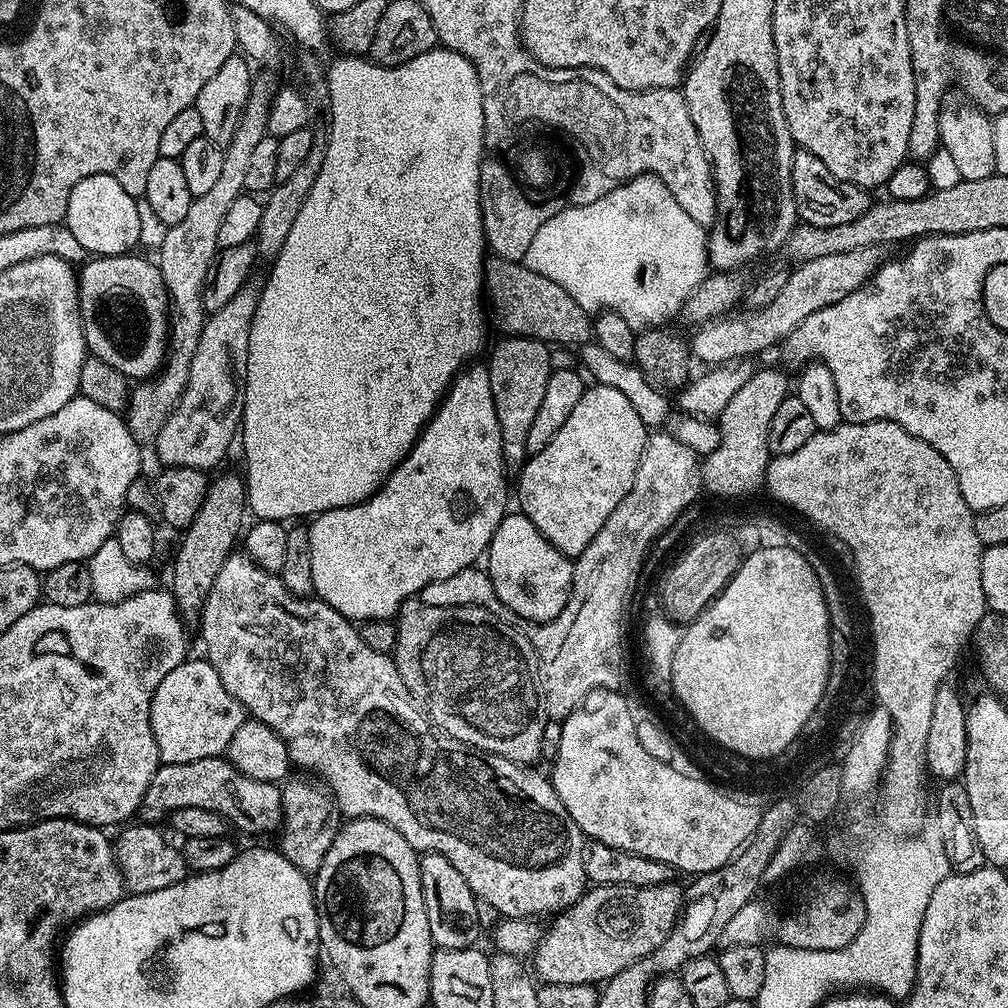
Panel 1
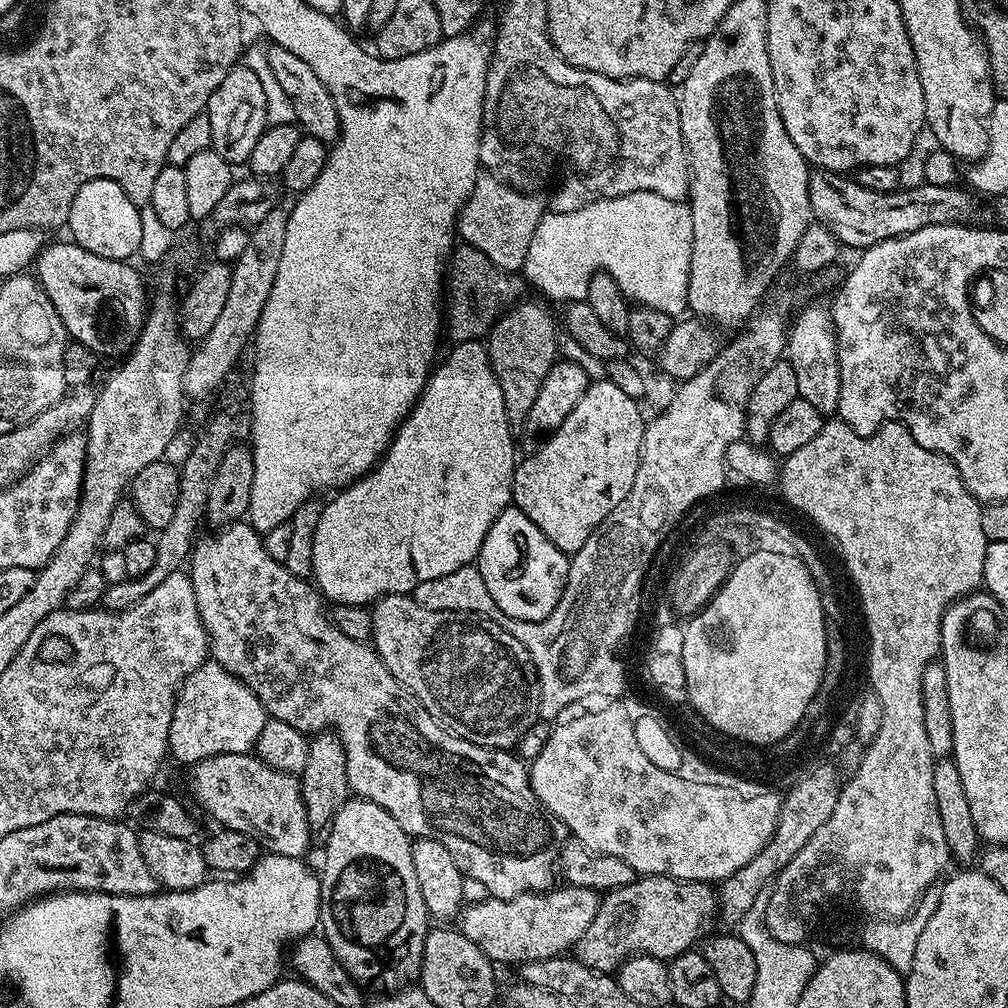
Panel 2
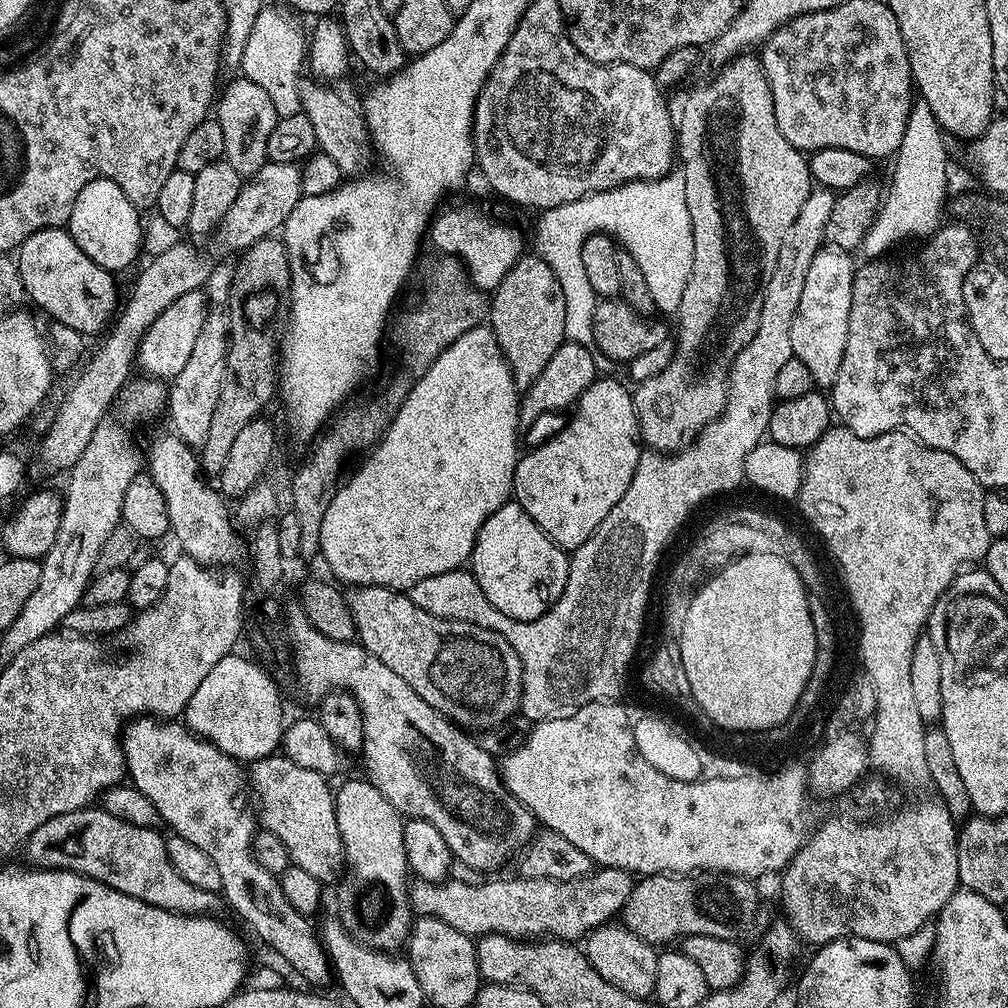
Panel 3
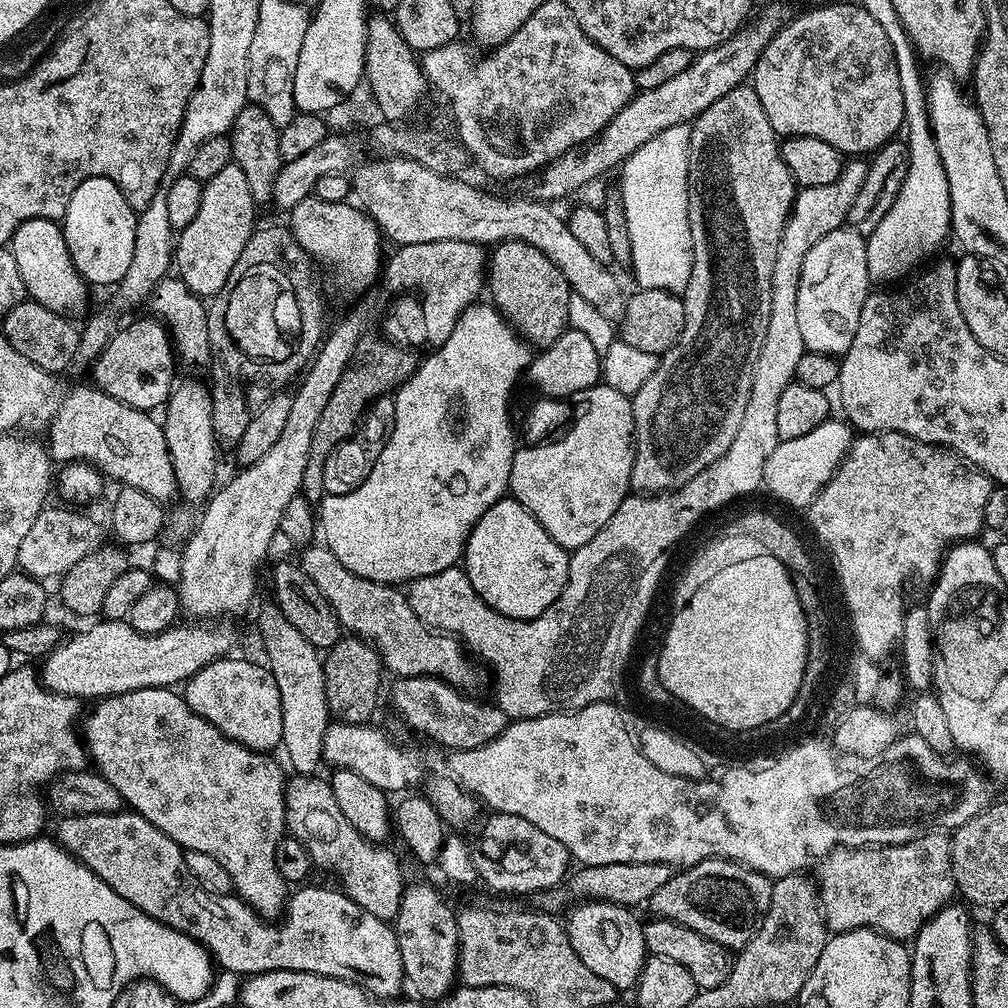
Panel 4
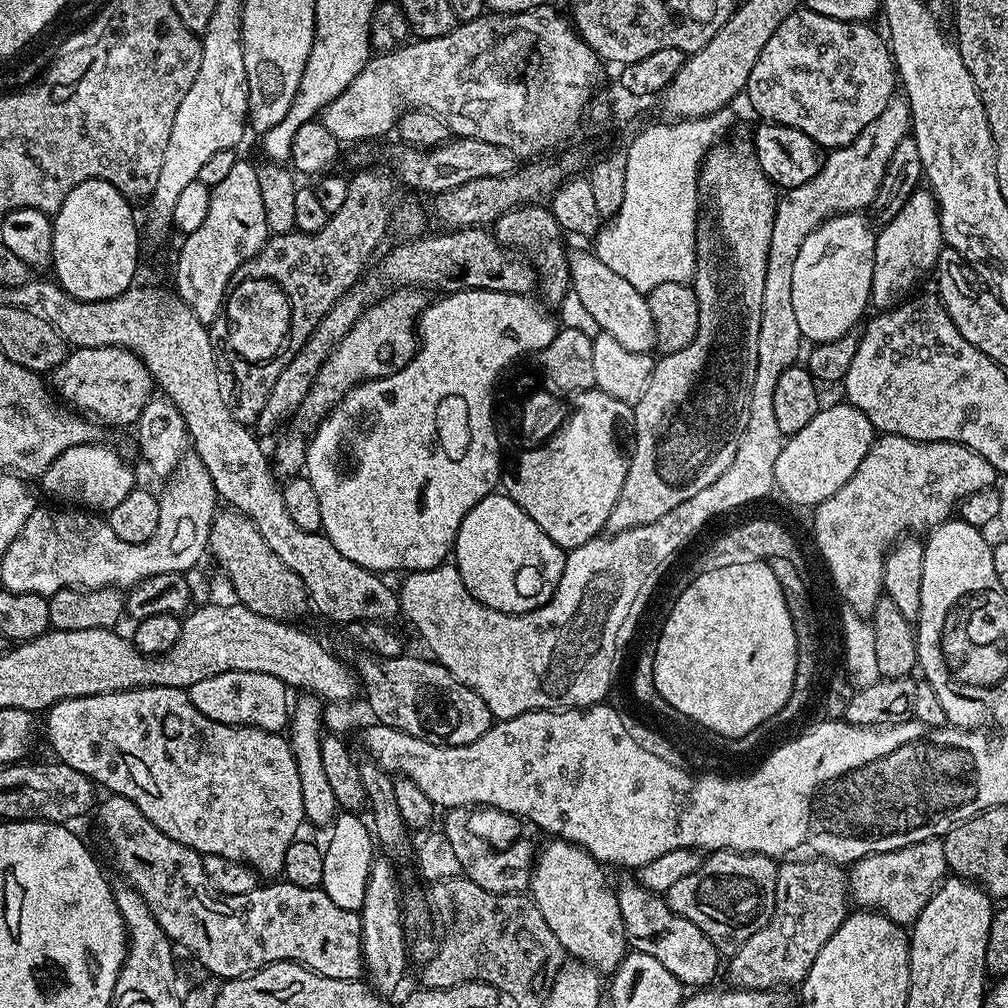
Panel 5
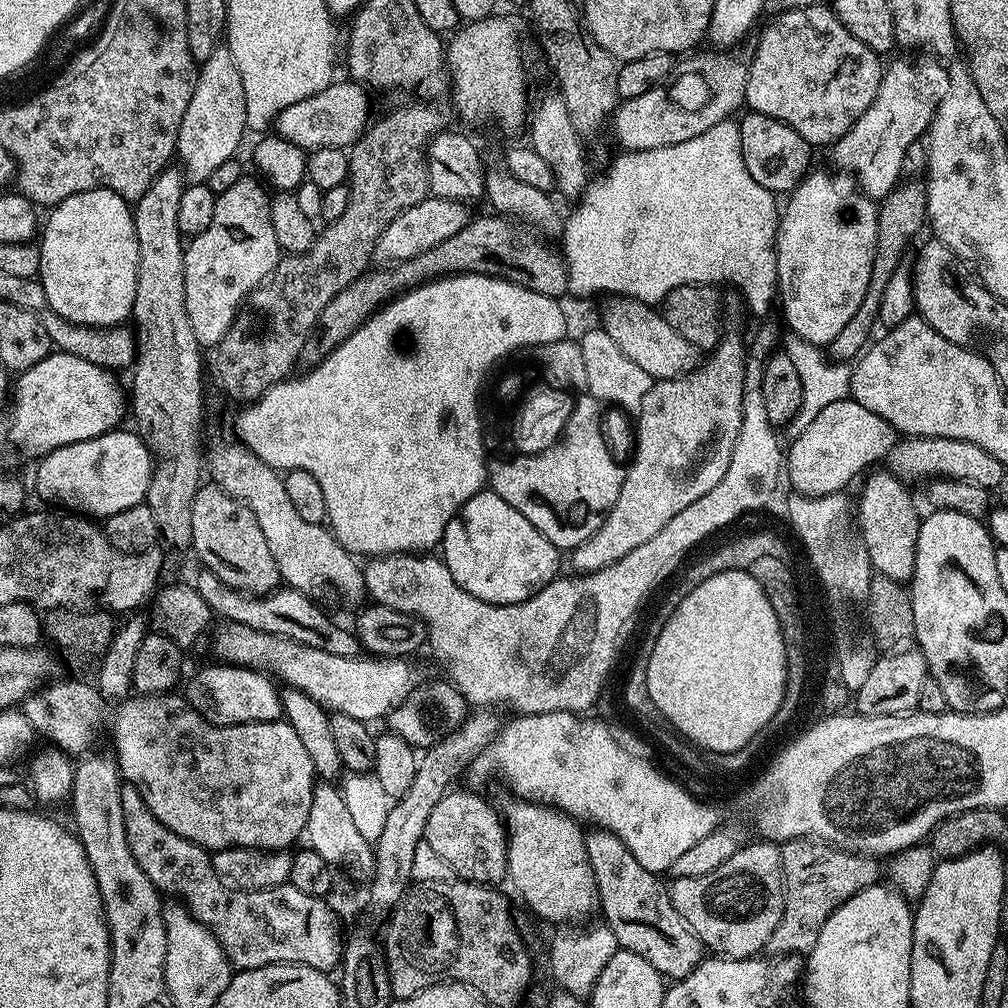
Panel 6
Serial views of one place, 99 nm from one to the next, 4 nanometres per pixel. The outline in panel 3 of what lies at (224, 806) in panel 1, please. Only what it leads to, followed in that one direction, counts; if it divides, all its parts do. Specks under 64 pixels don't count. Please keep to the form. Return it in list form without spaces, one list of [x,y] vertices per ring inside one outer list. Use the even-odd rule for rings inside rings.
[[[273,754],[251,761],[246,780],[254,797],[259,823],[270,834],[274,834],[282,846],[286,846],[289,861],[295,867],[306,870],[306,874],[320,881],[321,885],[331,885],[342,872],[342,849],[336,798],[333,785],[328,785],[329,777],[323,776],[318,770],[306,770],[306,766],[298,766],[298,762],[288,756]]]

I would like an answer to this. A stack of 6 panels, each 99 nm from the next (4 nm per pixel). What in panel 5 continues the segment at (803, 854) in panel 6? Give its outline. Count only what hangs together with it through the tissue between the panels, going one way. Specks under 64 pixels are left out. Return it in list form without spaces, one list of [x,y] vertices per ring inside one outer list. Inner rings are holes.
[[[792,858],[776,869],[776,901],[772,917],[746,942],[731,953],[726,976],[735,987],[743,990],[783,989],[784,984],[804,983],[818,950],[830,942],[834,930],[842,926],[850,912],[848,877],[841,865],[819,858]],[[789,863],[789,864],[788,864]]]

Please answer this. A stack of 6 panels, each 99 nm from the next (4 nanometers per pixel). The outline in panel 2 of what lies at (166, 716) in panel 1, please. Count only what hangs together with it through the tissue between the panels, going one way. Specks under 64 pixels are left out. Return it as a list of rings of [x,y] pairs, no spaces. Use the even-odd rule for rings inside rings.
[[[205,660],[208,665],[208,684],[200,680],[200,688],[196,692],[179,692],[176,698],[176,709],[172,717],[176,720],[176,732],[180,728],[188,728],[188,736],[208,736],[208,744],[200,744],[196,752],[204,752],[208,748],[207,758],[218,754],[242,754],[252,752],[258,742],[258,734],[262,734],[262,726],[270,718],[264,711],[262,702],[250,690],[248,684],[243,684],[234,674],[230,674],[217,660]]]

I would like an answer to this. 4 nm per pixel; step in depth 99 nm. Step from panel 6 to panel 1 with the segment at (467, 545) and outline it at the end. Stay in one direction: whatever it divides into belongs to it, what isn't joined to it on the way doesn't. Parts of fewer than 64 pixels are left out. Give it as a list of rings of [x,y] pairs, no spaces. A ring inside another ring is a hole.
[[[523,514],[512,515],[505,515],[504,520],[498,526],[498,530],[494,530],[494,538],[488,543],[486,553],[486,561],[488,560],[486,571],[492,580],[498,598],[506,606],[510,606],[510,610],[514,610],[514,614],[521,621],[547,622],[553,620],[559,612],[564,611],[568,595],[574,591],[572,587],[573,561],[569,557],[563,556],[536,529],[534,522],[530,522],[530,518],[526,518]]]

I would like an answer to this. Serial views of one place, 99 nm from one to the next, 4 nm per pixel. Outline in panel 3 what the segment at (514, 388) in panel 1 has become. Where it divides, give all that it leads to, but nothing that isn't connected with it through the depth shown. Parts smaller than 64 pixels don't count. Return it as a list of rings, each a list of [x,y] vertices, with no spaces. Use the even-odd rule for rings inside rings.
[[[525,254],[495,285],[496,293],[491,293],[487,323],[510,366],[512,377],[519,391],[529,388],[542,374],[546,362],[554,355],[554,350],[566,342],[568,332],[568,308],[570,302],[558,286],[558,278],[542,257]]]

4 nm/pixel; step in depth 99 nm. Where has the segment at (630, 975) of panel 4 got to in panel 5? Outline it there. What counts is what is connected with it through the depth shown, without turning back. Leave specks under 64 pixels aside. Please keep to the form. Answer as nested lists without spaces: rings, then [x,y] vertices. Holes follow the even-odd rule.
[[[552,838],[549,844],[539,849],[532,866],[530,895],[542,910],[542,918],[546,918],[546,926],[554,930],[558,942],[562,942],[565,953],[573,961],[588,964],[601,974],[611,974],[620,967],[630,949],[626,930],[622,926],[622,910],[618,910],[616,888],[608,885],[608,876],[600,861],[596,860],[584,848],[570,843],[568,840]]]

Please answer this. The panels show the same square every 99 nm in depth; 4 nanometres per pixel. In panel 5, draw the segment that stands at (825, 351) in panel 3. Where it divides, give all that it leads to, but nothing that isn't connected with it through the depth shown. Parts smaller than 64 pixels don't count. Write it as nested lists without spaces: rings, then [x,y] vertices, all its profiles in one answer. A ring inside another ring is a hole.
[[[860,214],[831,216],[804,239],[798,256],[794,258],[794,270],[790,274],[790,302],[794,305],[794,315],[801,337],[805,341],[810,340],[813,345],[842,338],[865,319],[864,311],[869,311],[877,233],[874,228],[872,230],[873,225],[862,217]]]

